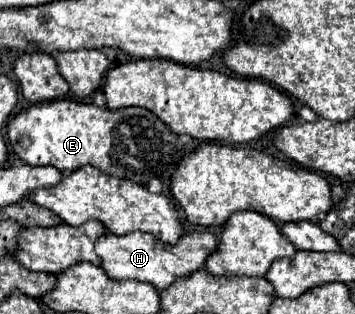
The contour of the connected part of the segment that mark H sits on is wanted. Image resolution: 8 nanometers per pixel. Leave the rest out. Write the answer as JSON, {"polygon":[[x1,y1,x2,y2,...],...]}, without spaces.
{"polygon":[[131,232,123,236,103,234,95,242,95,252,101,258,101,268,113,280,137,280,155,286,157,290,167,288,177,278,185,278,195,270,201,270,207,256,217,248,217,238,211,232,189,232,183,234,175,244,165,244,155,236,143,232]]}

